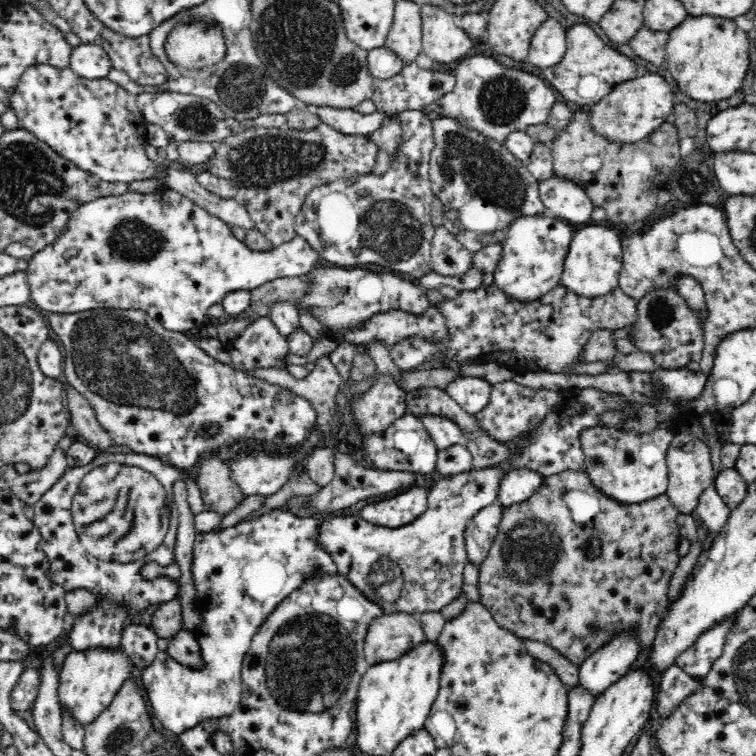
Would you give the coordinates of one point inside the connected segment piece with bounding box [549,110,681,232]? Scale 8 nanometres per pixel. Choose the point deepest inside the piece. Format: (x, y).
(624, 178)

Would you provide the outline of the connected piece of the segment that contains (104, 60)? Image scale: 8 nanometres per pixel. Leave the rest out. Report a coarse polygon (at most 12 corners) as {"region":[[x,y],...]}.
{"region":[[95,44],[73,47],[69,70],[87,79],[107,77],[108,53]]}

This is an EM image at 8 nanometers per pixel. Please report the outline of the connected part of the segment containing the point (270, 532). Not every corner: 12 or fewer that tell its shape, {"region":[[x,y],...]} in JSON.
{"region":[[274,509],[200,533],[205,670],[159,651],[150,712],[180,734],[232,714],[269,614],[317,568],[324,519]]}

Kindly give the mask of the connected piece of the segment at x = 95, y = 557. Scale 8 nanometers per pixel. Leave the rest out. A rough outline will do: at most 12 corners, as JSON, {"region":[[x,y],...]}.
{"region":[[103,453],[32,504],[50,578],[129,604],[175,562],[184,471]]}

